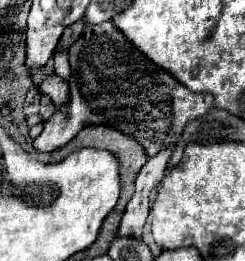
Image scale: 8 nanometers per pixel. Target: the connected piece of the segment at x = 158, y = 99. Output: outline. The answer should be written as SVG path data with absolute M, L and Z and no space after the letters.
M112 21L100 25L86 25L80 39L70 49L72 77L70 97L44 123L44 131L34 139L40 151L54 151L66 145L86 125L110 125L134 137L152 157L162 145L172 145L180 139L188 121L202 117L214 105L210 93L192 93L168 71L158 69L146 55L142 55Z

